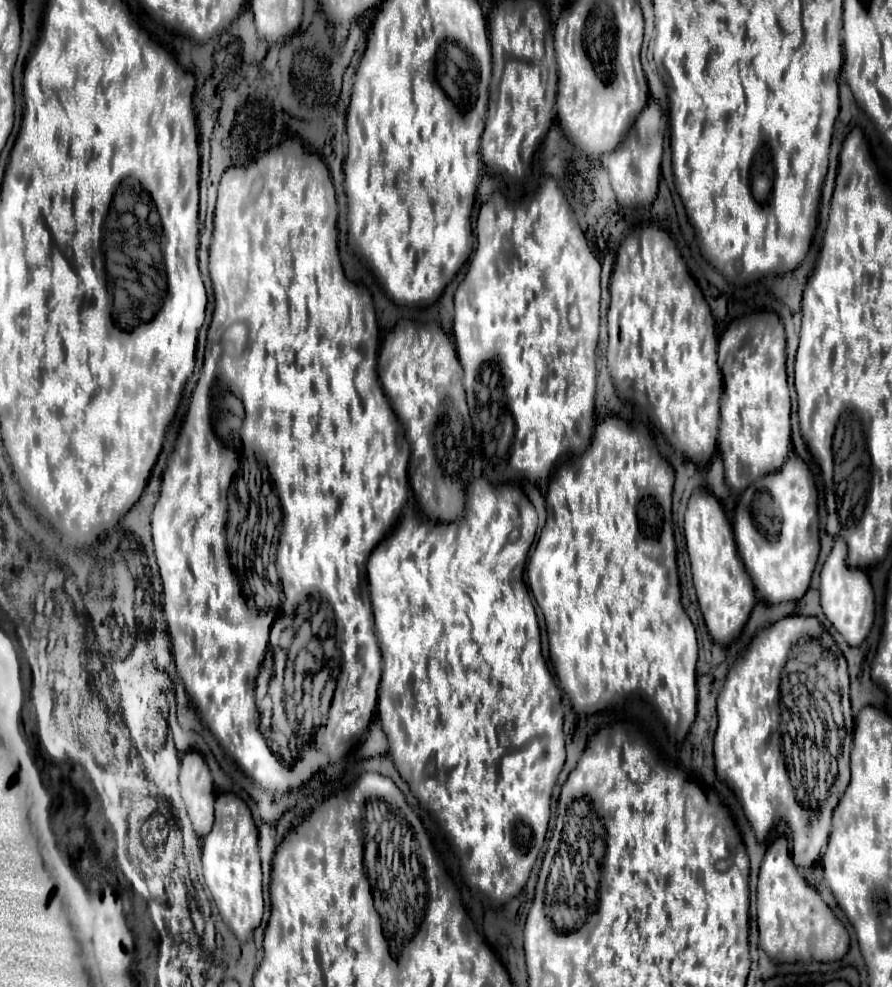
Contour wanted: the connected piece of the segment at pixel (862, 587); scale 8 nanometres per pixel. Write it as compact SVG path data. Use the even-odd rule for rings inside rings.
M843 539L835 541L833 551L829 553L823 569L821 569L821 607L827 619L835 625L835 629L843 635L849 645L861 645L871 631L873 615L875 615L875 595L871 581L865 573L857 573L847 567L847 545Z

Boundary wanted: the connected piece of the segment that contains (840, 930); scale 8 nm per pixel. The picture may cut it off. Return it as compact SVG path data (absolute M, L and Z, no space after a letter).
M777 837L765 853L757 885L759 943L775 961L837 961L849 949L849 933L821 895L793 865L787 837Z

